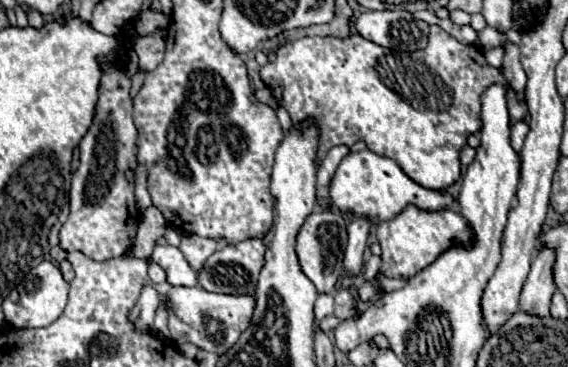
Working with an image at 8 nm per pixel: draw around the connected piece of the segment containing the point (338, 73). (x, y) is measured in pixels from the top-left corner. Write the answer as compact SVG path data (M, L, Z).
M439 26L429 28L427 48L413 54L391 54L359 34L349 38L301 38L287 42L277 50L277 60L261 68L261 78L295 124L309 116L317 118L321 156L337 144L353 146L357 140L363 140L371 152L395 160L411 180L437 192L447 190L461 178L459 154L467 138L481 128L481 94L491 84L507 84L501 70L489 66L477 46L461 44Z

